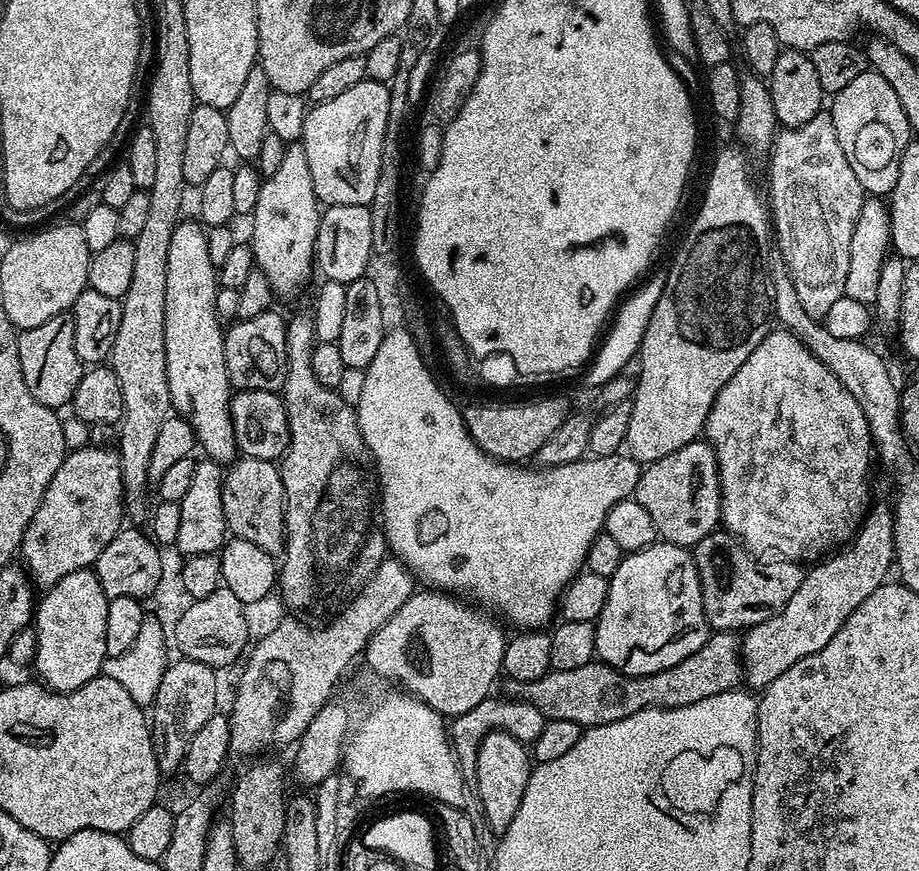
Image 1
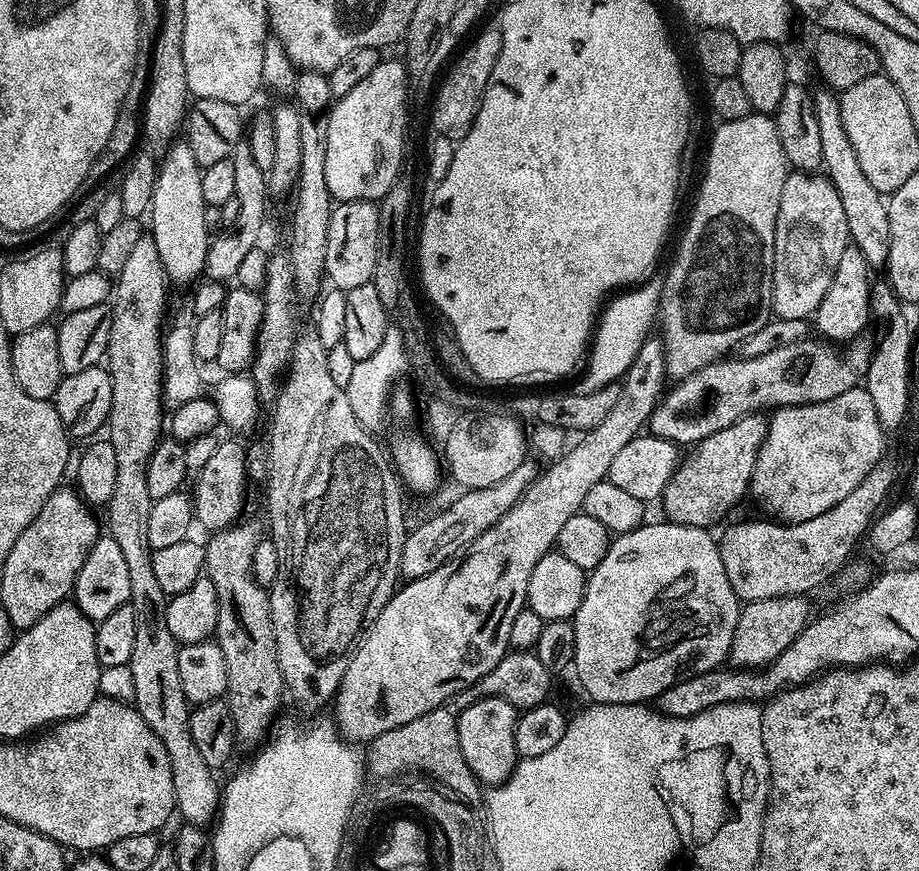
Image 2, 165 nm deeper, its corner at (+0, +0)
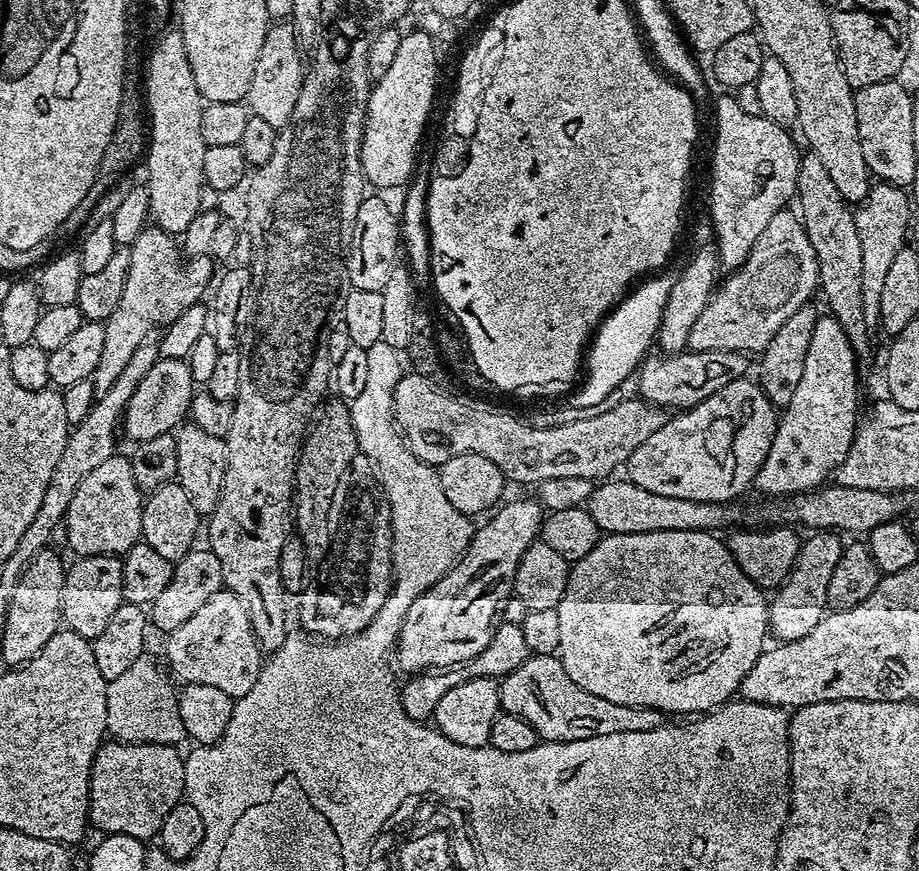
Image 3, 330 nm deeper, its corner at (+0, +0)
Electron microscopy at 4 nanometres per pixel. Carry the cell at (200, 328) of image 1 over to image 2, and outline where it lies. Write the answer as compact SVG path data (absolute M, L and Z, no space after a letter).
M187 142L173 143L165 155L166 160L163 160L156 173L154 198L150 209L150 235L154 246L158 246L164 274L169 281L195 281L203 273L210 243L210 230L206 226L204 213L206 205L202 198L200 181L202 169L194 158L194 150L190 150Z

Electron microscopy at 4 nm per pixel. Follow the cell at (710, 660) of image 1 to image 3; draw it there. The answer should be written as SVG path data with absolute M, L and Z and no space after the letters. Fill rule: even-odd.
M816 530L809 540L805 539L800 546L800 555L796 558L796 567L792 569L787 580L771 593L768 600L768 631L780 642L801 640L822 622L829 611L828 587L830 577L842 558L846 544L835 531ZM840 539L840 540L839 540Z

